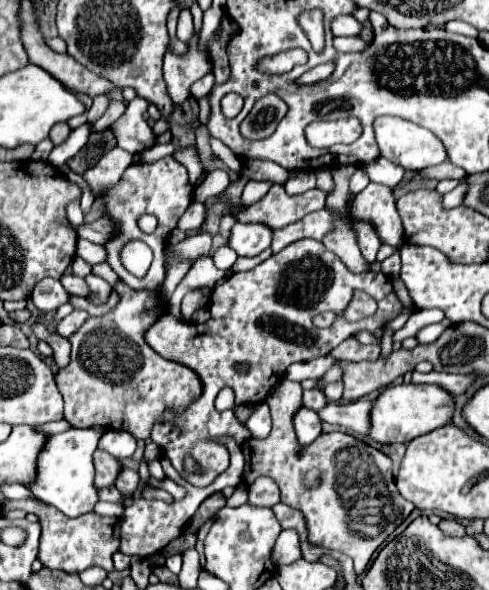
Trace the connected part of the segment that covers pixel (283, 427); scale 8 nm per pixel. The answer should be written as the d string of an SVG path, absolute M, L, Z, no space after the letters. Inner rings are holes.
M287 378L271 391L266 400L273 418L271 434L265 440L251 436L241 446L247 472L273 478L281 488L281 502L303 514L309 542L351 556L355 572L361 574L373 552L415 506L399 494L391 474L391 460L365 442L343 432L331 432L321 434L309 446L299 446L291 424L291 402L301 402L301 392L301 384Z

